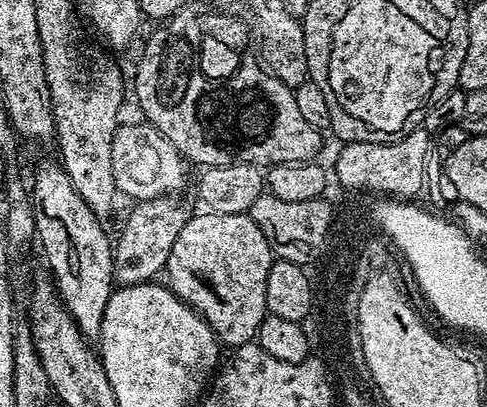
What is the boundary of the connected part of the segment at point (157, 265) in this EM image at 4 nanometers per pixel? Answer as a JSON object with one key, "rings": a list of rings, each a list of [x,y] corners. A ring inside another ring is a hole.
{"rings":[[[162,197],[137,202],[129,214],[113,247],[113,279],[120,287],[152,281],[169,261],[172,246],[179,231],[186,224],[189,210],[183,204],[172,204],[172,199]]]}

